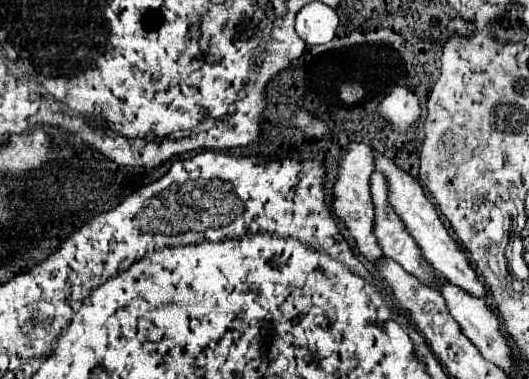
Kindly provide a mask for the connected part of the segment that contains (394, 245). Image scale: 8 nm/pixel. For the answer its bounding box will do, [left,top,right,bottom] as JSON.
[369,172,435,286]

